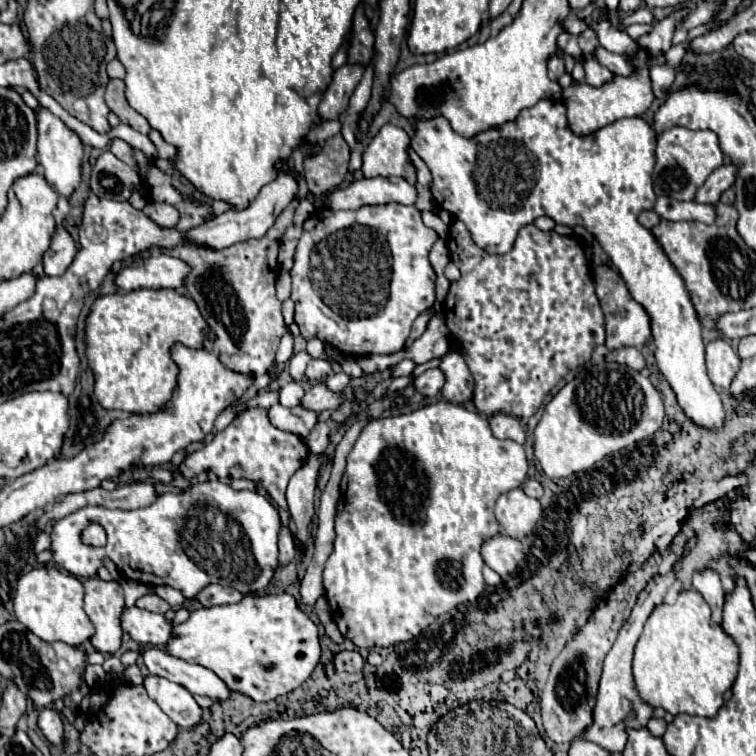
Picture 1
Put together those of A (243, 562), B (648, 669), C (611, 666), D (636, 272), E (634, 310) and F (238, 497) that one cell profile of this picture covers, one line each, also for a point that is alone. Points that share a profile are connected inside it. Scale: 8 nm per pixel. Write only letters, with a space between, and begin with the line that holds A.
A F
B
C
D
E

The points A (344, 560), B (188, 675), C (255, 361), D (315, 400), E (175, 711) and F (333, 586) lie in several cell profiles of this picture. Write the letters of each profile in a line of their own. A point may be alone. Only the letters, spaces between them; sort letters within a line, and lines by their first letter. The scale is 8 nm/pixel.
A F
B
C
D
E

